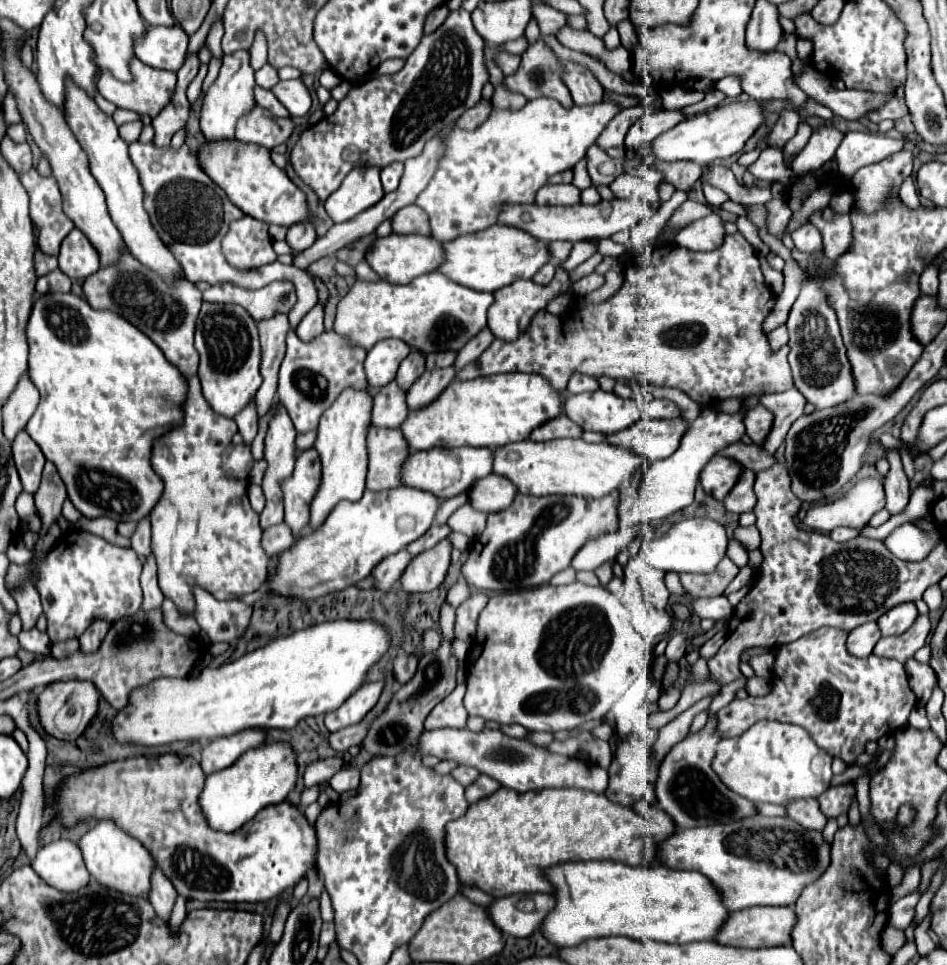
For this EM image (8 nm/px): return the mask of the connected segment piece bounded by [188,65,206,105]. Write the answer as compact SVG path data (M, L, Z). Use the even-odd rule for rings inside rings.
M206 65L200 67L196 79L194 79L194 81L190 83L190 87L188 87L188 101L190 101L192 105L198 101L200 93L202 93L202 81L204 81L204 77L206 77Z

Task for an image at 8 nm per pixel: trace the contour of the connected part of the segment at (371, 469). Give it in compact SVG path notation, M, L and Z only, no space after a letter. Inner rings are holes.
M368 429L368 477L366 487L372 491L394 489L402 485L402 465L410 457L410 445L400 429Z

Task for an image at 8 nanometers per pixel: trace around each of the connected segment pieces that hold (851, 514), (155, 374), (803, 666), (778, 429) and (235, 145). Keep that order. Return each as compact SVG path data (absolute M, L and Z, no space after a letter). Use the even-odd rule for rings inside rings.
M878 479L858 481L842 499L816 505L806 513L806 527L828 533L840 525L864 527L866 521L884 507L884 489Z
M74 293L38 295L26 327L30 345L28 377L40 391L36 413L26 433L52 461L68 489L72 505L84 517L110 517L114 521L140 521L162 495L162 481L150 467L152 441L182 421L180 405L186 397L184 375L166 361L164 353L114 311L94 309Z
M822 627L798 641L782 645L776 661L774 661L774 675L772 675L772 691L764 697L746 697L734 699L730 705L716 713L716 733L720 737L738 737L756 721L772 719L782 723L794 723L804 727L812 739L824 747L832 757L842 757L848 765L864 753L866 741L876 741L882 735L896 731L902 725L908 725L908 717L916 707L918 699L908 685L908 677L904 665L894 659L882 659L876 655L870 657L854 657L846 649L846 631L834 627Z
M792 387L792 389L782 391L782 393L764 395L764 397L760 397L760 403L774 413L774 427L772 427L768 439L764 441L764 449L774 453L782 445L790 425L798 417L804 415L806 397L802 397L802 393L798 393L798 389Z
M236 139L206 143L204 149L198 151L198 159L202 169L210 173L210 179L218 187L222 187L230 197L230 201L246 215L264 221L268 225L280 225L280 227L292 227L294 223L316 221L306 201L306 193L288 179L284 169L272 163L270 153L260 145L240 145L240 141Z

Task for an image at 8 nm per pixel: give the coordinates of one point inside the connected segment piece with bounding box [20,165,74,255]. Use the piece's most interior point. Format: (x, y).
(46, 211)

